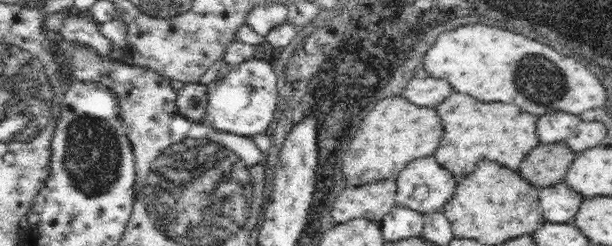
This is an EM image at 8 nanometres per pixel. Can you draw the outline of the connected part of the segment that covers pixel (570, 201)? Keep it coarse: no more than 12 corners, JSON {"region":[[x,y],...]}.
{"region":[[564,182],[538,189],[551,223],[569,223],[584,200]]}

